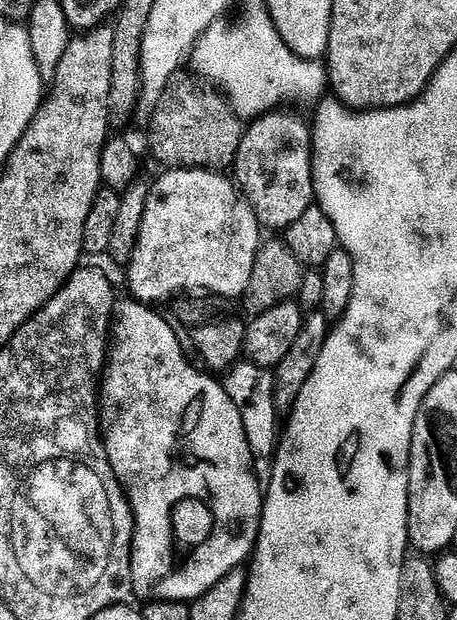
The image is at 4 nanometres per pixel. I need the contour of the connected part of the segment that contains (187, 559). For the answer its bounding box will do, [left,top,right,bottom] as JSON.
[97,297,264,603]

